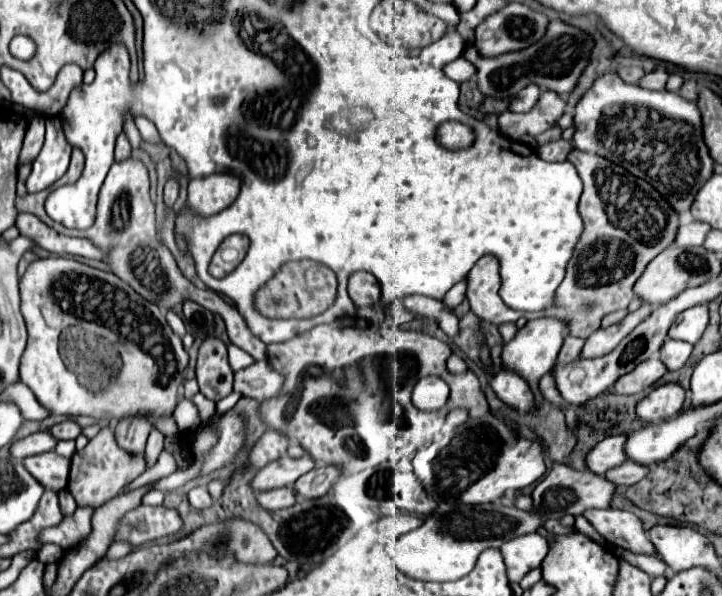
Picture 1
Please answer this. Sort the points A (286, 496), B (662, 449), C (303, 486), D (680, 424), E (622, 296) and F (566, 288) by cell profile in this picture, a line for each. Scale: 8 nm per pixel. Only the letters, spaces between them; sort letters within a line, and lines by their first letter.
A
B D
C
E F

